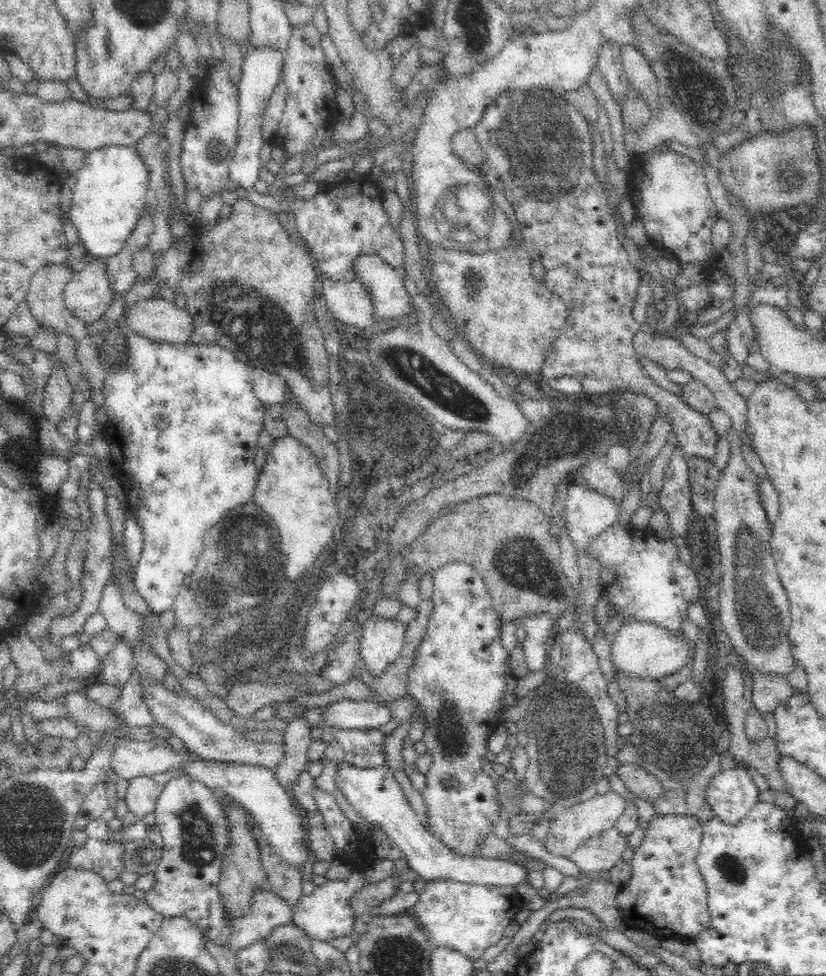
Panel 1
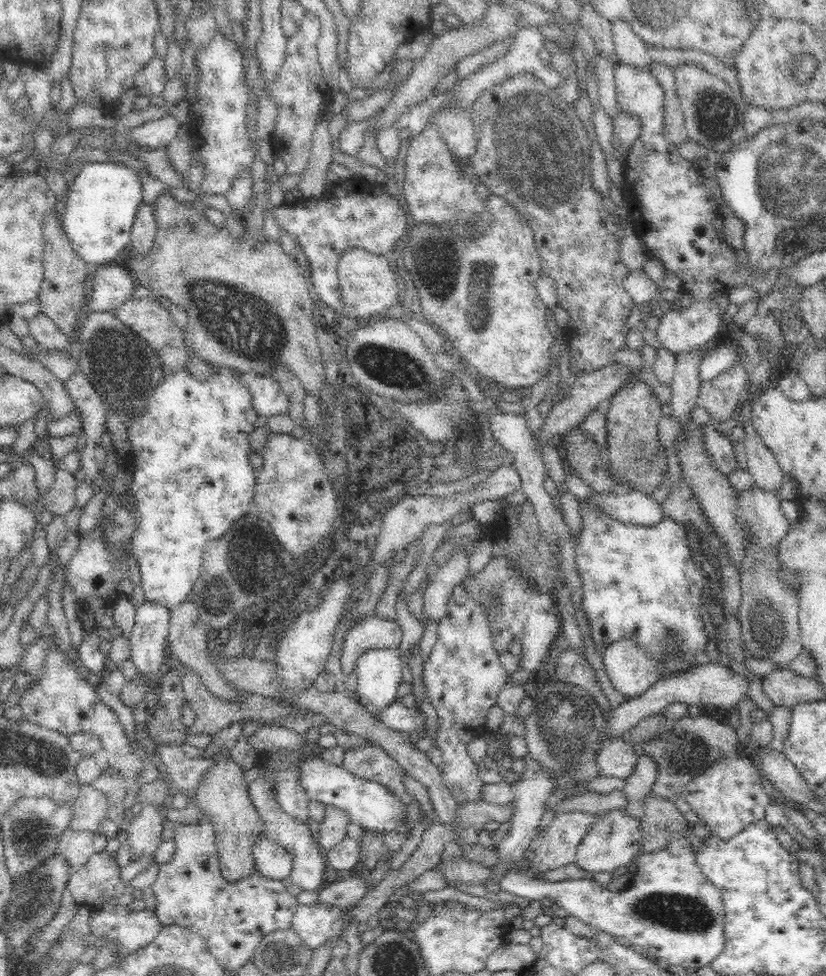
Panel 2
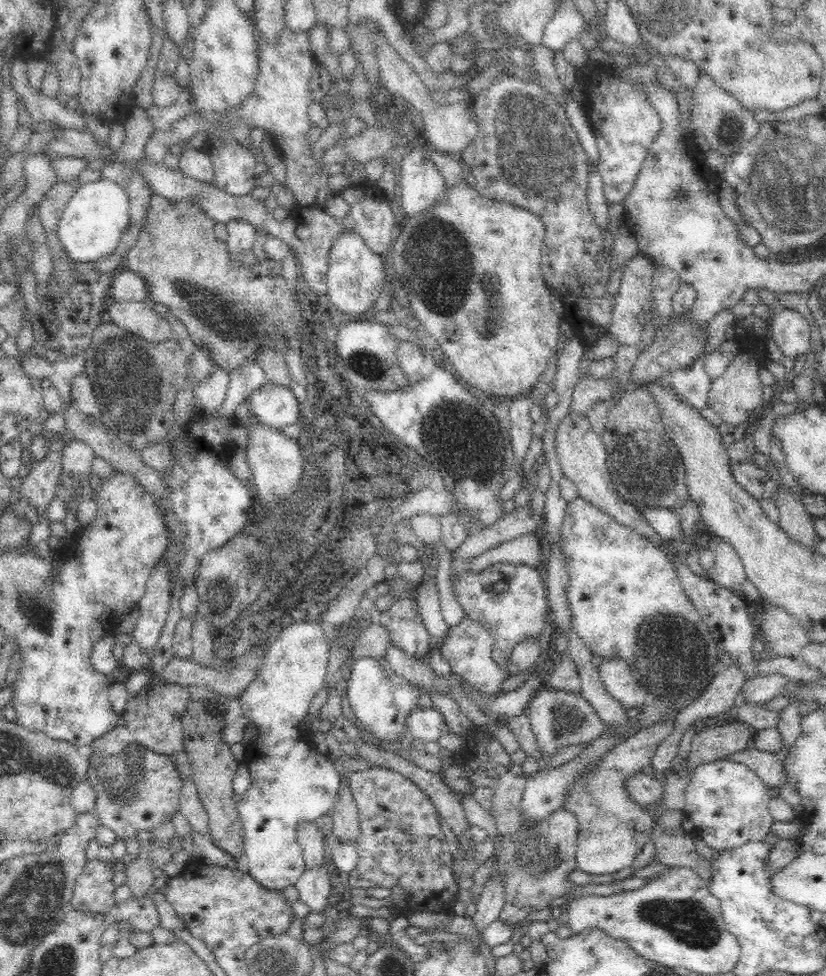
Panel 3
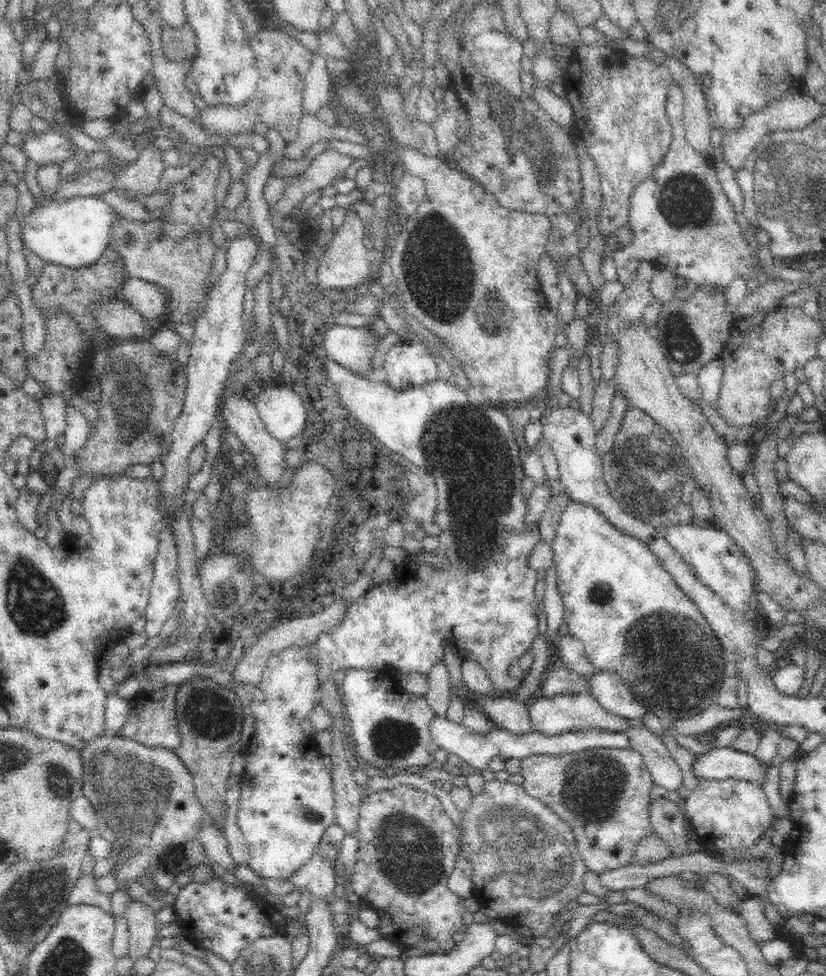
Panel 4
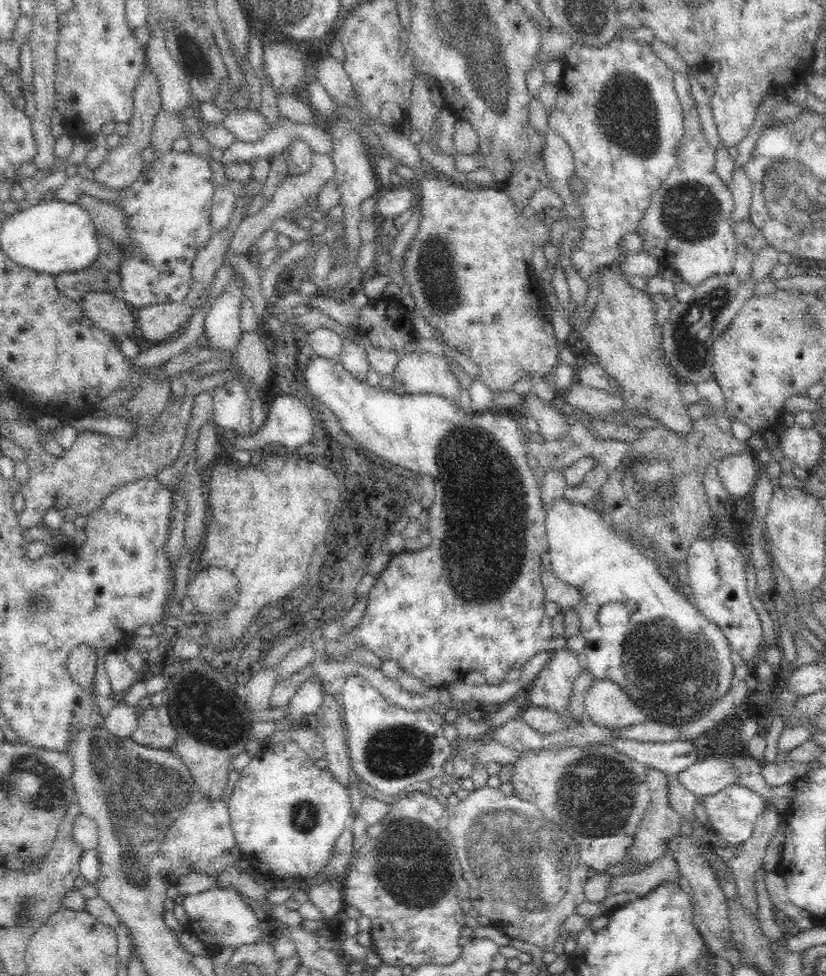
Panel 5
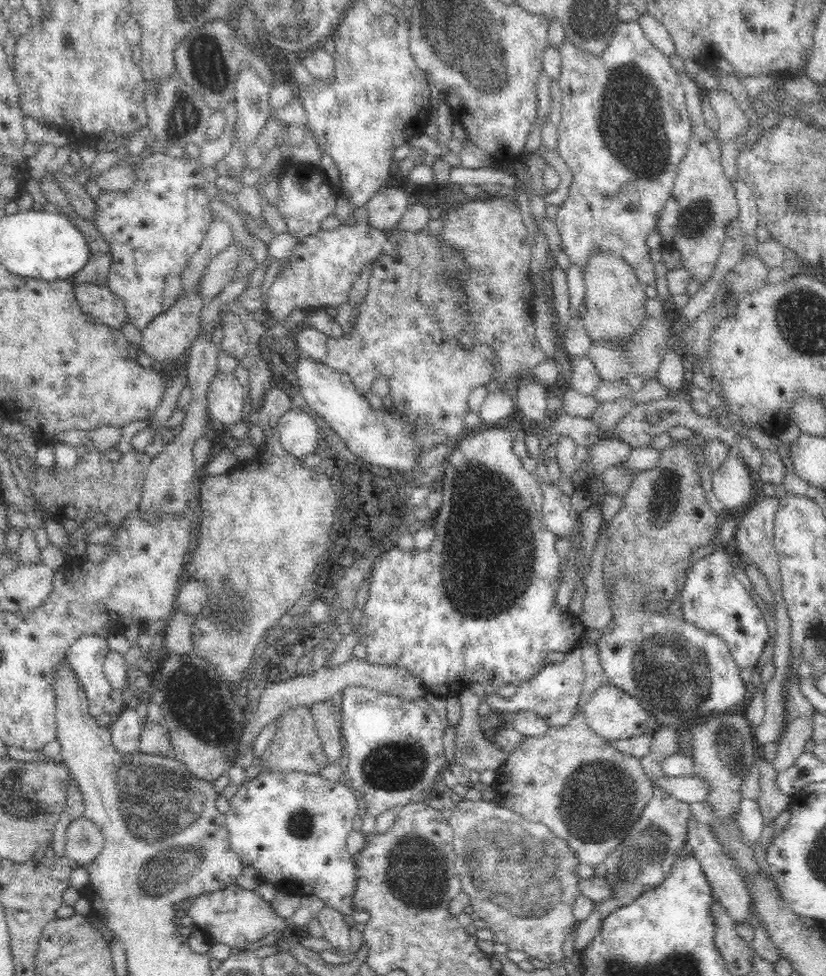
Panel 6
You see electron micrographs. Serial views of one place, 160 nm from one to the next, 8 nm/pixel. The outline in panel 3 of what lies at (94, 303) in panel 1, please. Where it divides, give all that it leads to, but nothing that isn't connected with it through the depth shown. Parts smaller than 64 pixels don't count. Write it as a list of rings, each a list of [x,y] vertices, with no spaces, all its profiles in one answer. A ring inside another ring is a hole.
[[[121,270],[121,273],[116,273],[114,277],[107,300],[114,303],[144,304],[148,295],[149,290],[141,276],[130,271]]]

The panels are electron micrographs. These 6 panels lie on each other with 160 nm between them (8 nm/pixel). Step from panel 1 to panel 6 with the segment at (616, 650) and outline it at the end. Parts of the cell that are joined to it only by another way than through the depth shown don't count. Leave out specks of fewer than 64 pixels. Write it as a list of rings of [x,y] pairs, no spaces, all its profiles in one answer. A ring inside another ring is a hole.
[[[604,681],[582,709],[583,717],[594,735],[612,743],[642,736],[653,728],[652,720],[637,698]]]

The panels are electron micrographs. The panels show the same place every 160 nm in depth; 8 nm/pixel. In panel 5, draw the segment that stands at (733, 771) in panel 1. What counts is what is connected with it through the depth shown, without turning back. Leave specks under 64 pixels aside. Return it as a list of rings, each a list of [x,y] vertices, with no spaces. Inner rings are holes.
[[[731,785],[704,798],[704,809],[722,843],[744,844],[753,834],[765,800],[748,788]]]

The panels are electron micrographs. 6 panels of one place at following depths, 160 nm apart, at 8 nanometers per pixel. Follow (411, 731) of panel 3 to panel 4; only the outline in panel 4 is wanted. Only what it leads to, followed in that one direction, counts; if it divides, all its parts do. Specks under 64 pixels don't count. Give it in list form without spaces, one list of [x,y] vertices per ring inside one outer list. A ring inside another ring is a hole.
[[[436,717],[431,722],[431,737],[440,745],[442,750],[446,750],[448,754],[458,756],[460,760],[474,767],[478,772],[488,770],[488,764],[496,756],[502,757],[505,761],[511,758],[522,760],[527,756],[546,755],[560,756],[564,754],[572,754],[582,752],[591,748],[607,748],[607,749],[628,749],[632,750],[630,739],[626,733],[591,730],[573,733],[564,733],[556,736],[546,736],[541,732],[535,731],[529,735],[514,735],[500,728],[495,728],[486,732],[486,734],[477,733],[466,728],[463,724],[454,724],[447,718]]]

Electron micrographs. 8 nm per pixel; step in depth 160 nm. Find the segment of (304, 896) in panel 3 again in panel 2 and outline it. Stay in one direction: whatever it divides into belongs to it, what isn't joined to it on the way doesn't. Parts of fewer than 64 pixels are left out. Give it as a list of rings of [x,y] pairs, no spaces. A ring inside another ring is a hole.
[[[258,777],[257,780],[252,781],[248,785],[250,792],[250,799],[252,805],[255,807],[259,818],[264,821],[266,825],[266,837],[270,841],[274,841],[282,846],[284,849],[292,851],[294,855],[294,870],[292,870],[291,882],[298,886],[302,892],[316,892],[317,896],[319,890],[322,889],[323,874],[325,872],[325,859],[322,858],[318,844],[316,842],[314,830],[312,827],[303,826],[300,822],[297,822],[292,816],[289,816],[279,806],[277,800],[273,800],[273,796],[269,794],[267,790],[267,784],[265,784],[262,777]]]

